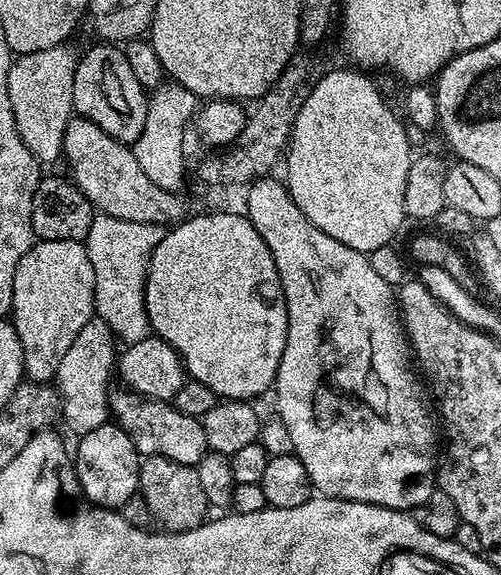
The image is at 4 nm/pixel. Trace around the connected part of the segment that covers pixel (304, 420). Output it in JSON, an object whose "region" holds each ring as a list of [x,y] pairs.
{"region":[[[284,184],[271,186],[269,193],[263,194],[258,199],[257,209],[261,214],[255,217],[255,221],[262,230],[267,231],[265,241],[269,246],[276,246],[277,236],[284,229],[289,229],[285,233],[285,261],[283,257],[283,276],[281,278],[289,322],[287,323],[287,339],[283,347],[283,359],[279,359],[279,367],[277,368],[275,382],[277,409],[275,409],[275,413],[276,416],[283,419],[283,423],[287,423],[287,431],[291,431],[293,456],[301,460],[303,467],[307,467],[307,475],[311,479],[314,490],[322,497],[338,497],[344,501],[371,503],[379,507],[402,511],[420,510],[429,502],[429,497],[437,485],[439,425],[435,420],[435,413],[431,408],[426,386],[423,384],[422,378],[415,368],[414,358],[411,356],[411,346],[408,337],[405,336],[405,326],[401,319],[394,286],[383,283],[383,278],[371,268],[366,254],[355,251],[351,247],[339,243],[339,239],[331,239],[331,235],[319,231],[319,227],[315,227],[315,223],[311,223],[311,219],[307,219],[307,215],[303,215],[303,211],[299,211],[299,207],[291,199],[289,190]]]}

